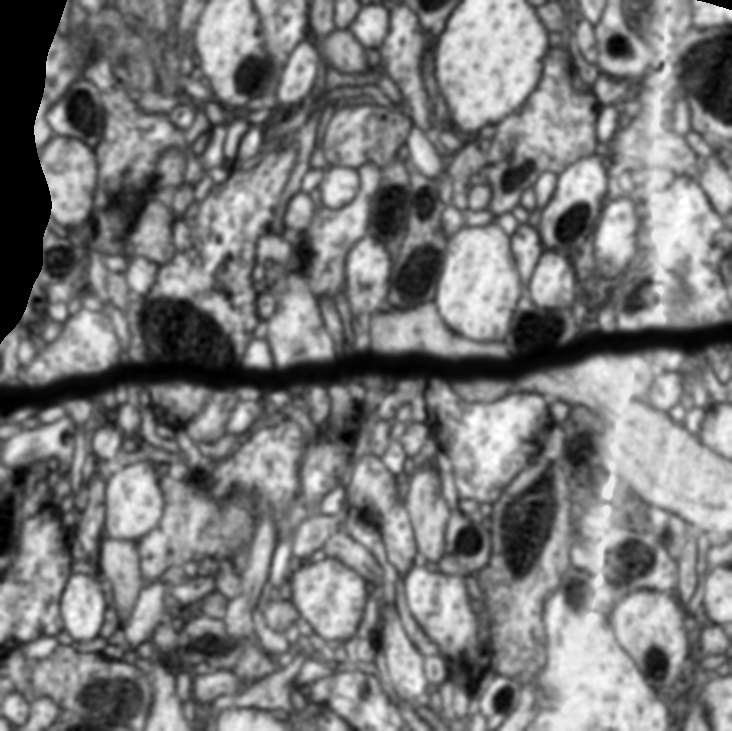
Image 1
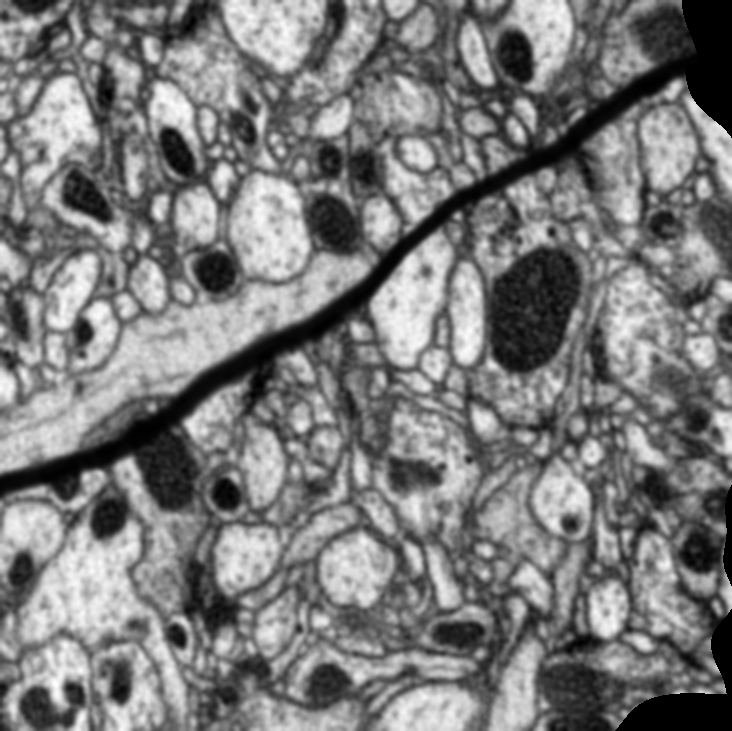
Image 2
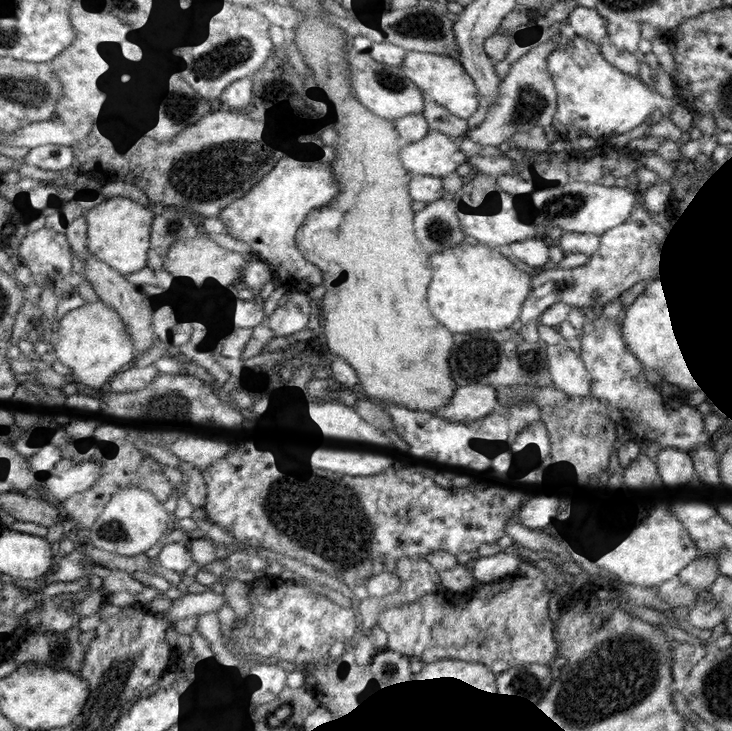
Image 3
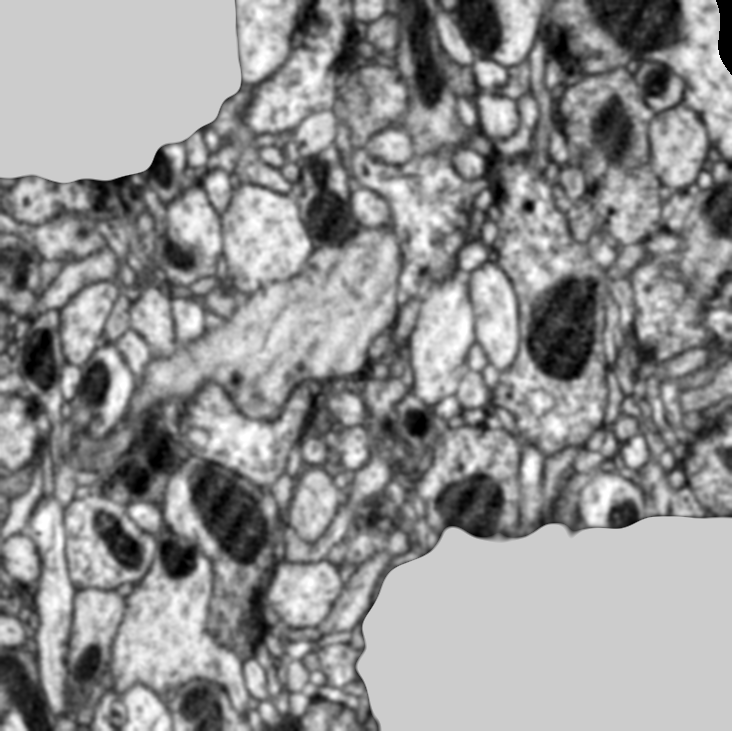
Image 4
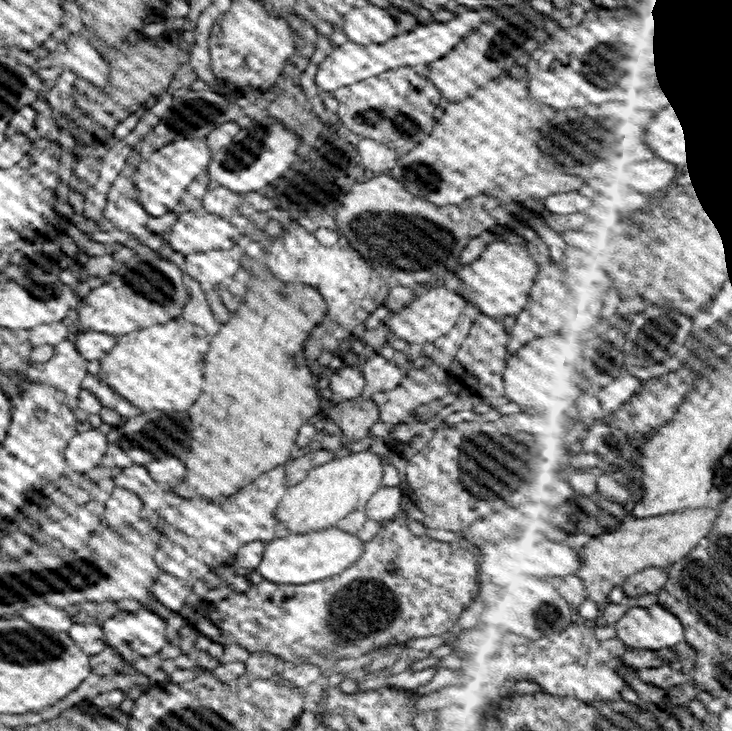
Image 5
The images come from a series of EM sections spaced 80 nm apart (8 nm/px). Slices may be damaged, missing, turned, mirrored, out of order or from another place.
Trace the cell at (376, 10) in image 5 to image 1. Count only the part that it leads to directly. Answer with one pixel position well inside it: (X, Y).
(723, 592)

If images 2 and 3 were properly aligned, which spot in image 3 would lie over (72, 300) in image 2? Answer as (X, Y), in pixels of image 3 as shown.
(427, 79)

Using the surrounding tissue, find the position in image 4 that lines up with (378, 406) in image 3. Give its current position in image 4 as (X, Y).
(402, 303)

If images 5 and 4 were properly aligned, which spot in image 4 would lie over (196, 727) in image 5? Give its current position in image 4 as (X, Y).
(611, 141)

